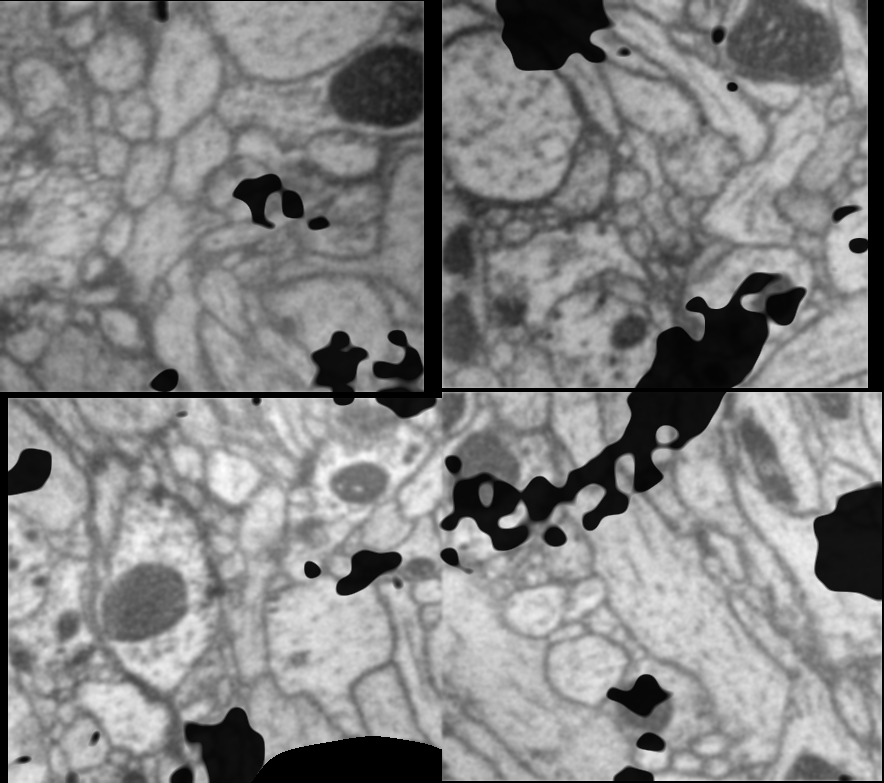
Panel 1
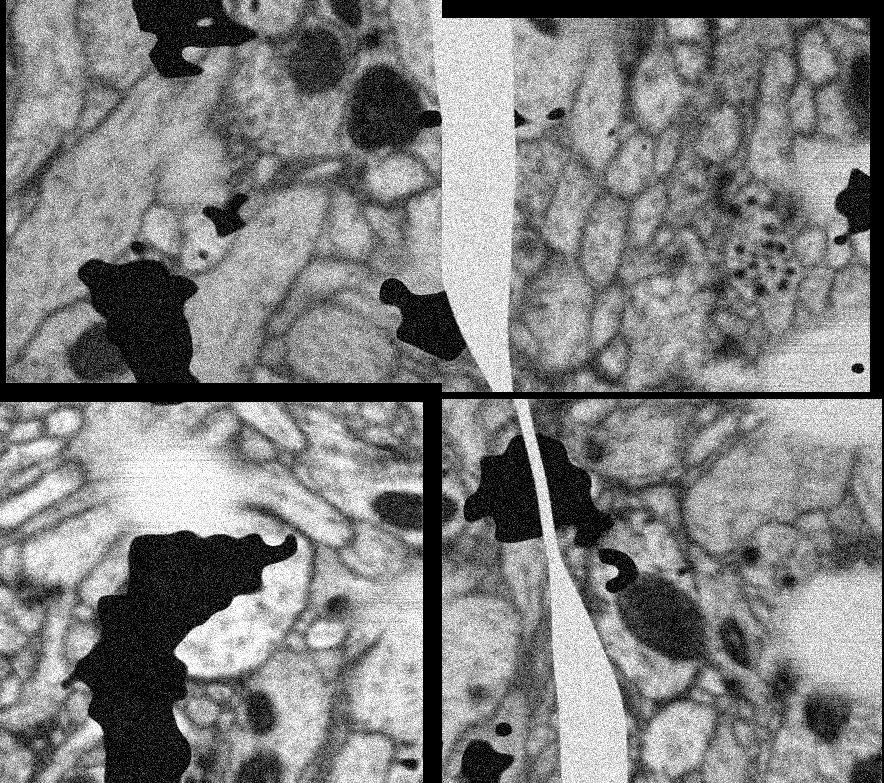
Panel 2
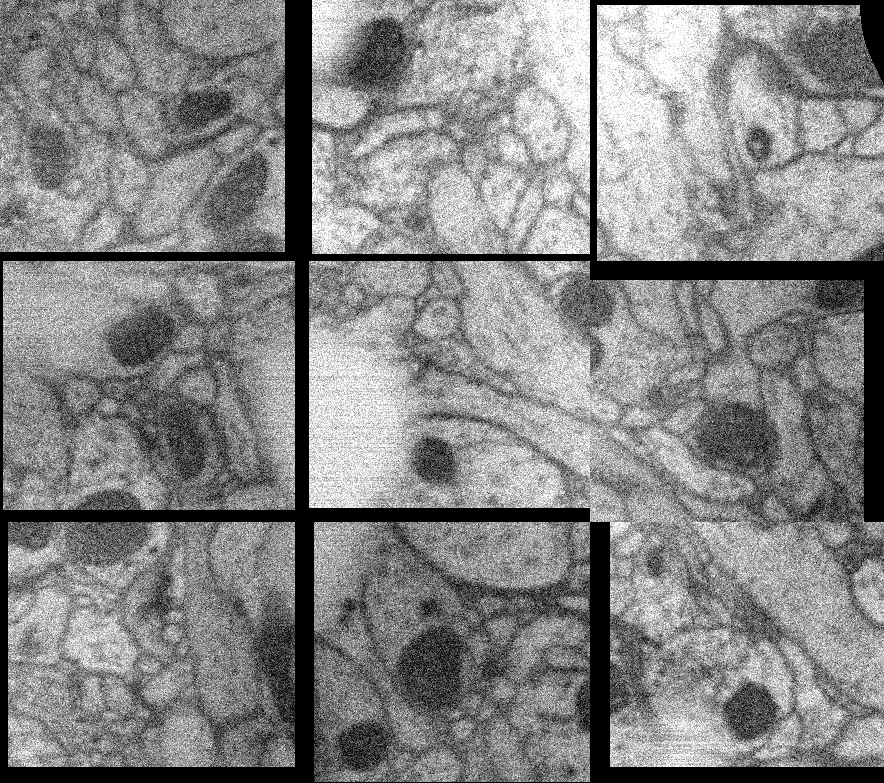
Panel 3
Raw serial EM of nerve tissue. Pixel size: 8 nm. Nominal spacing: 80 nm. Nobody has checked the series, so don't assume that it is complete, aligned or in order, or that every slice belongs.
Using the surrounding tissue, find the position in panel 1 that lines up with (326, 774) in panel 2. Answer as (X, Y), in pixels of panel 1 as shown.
(421, 698)

